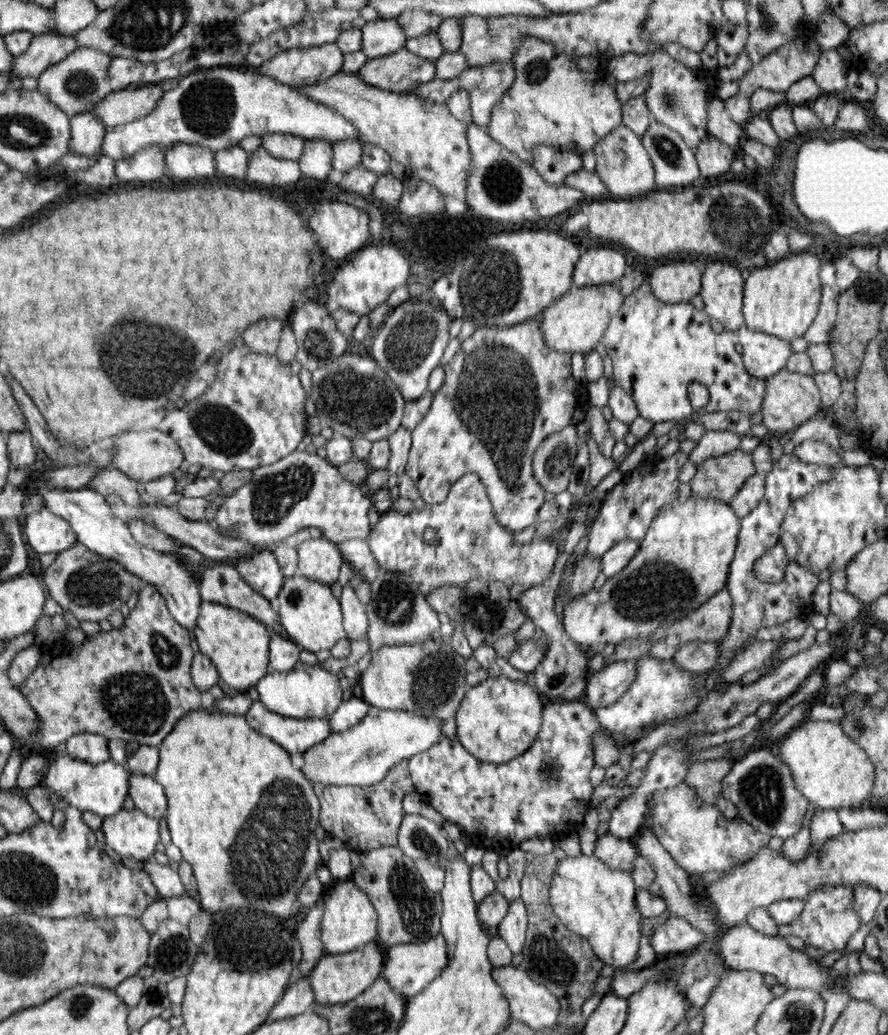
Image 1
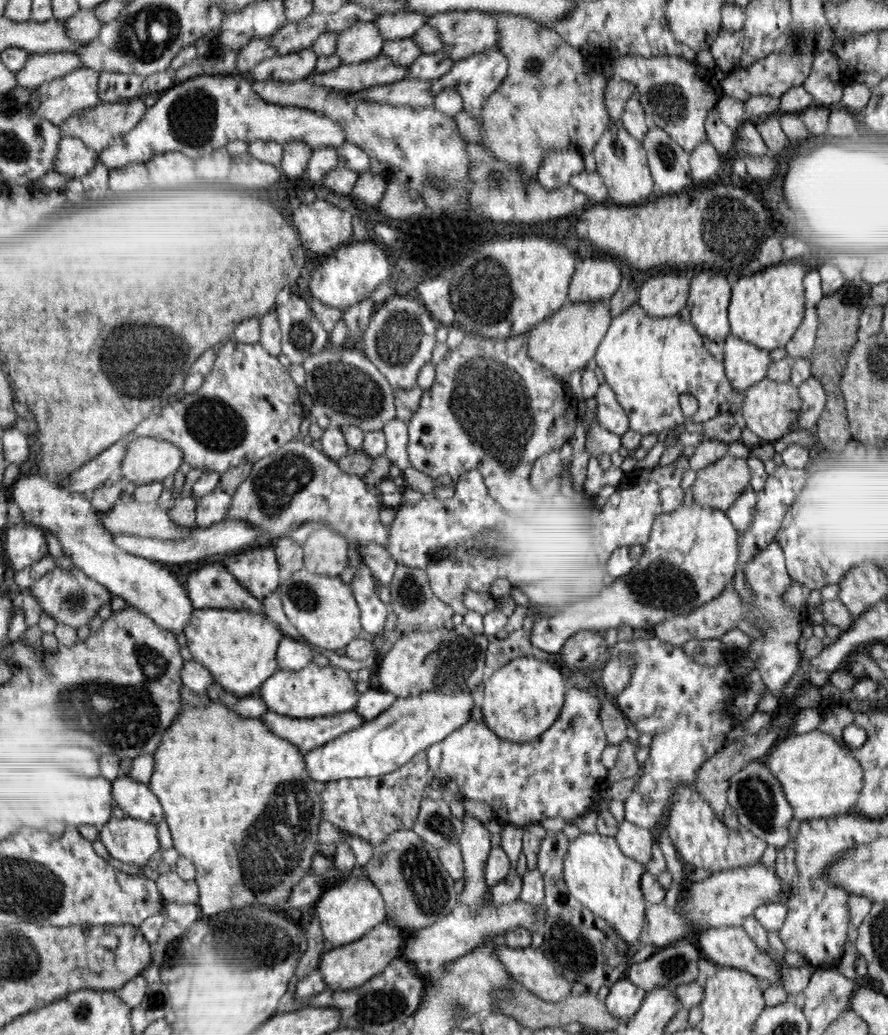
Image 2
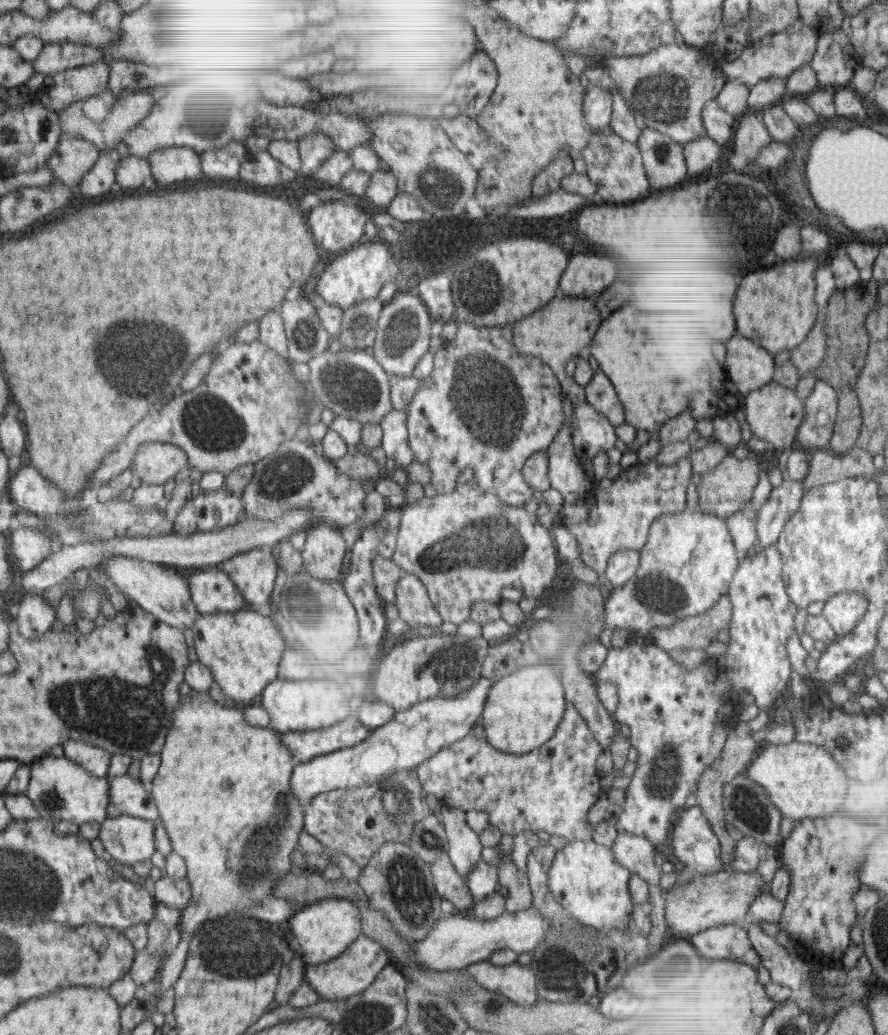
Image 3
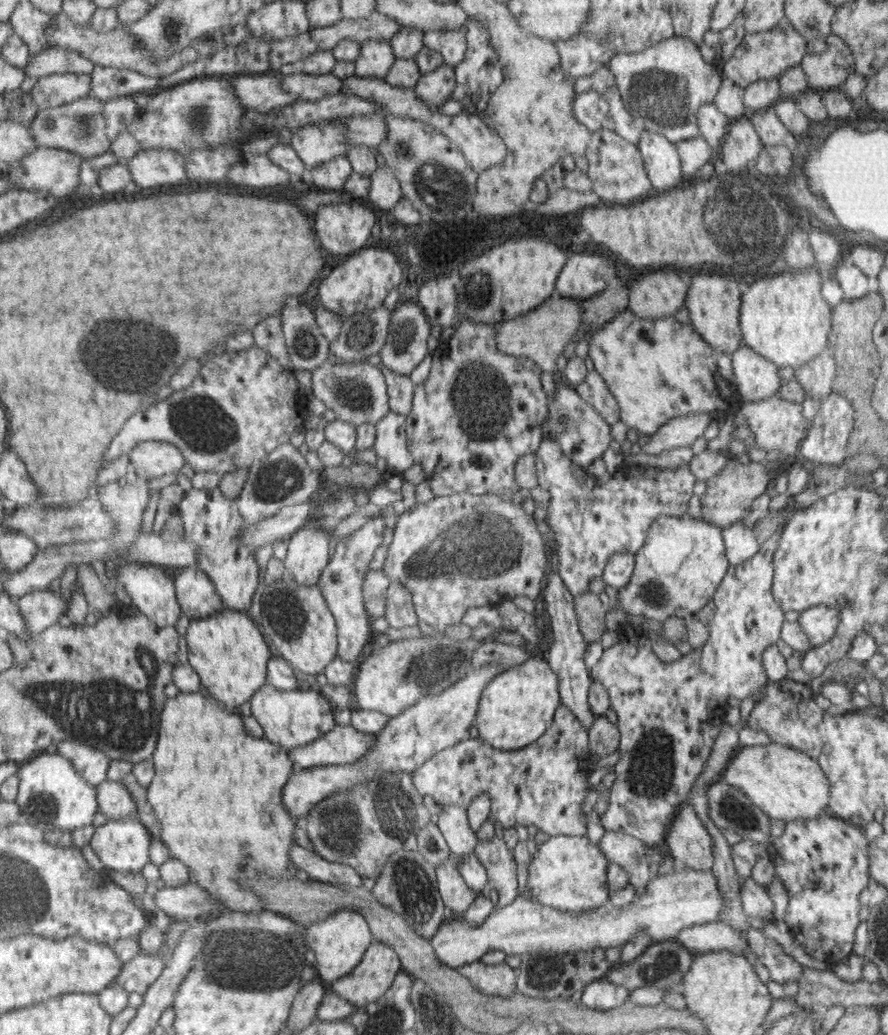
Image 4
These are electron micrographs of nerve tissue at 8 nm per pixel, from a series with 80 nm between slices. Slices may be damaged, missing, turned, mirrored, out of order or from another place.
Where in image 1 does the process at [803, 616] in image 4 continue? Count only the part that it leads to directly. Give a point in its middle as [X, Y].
[876, 567]

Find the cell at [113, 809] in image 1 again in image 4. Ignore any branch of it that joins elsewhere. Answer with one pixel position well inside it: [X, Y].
[50, 790]

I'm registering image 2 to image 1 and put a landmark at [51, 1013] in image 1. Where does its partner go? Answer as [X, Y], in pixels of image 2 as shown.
[52, 1020]

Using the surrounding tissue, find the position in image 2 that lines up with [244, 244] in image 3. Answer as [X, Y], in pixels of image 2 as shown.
[234, 247]

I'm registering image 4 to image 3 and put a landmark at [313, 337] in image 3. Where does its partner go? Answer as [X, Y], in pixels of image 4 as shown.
[316, 342]

